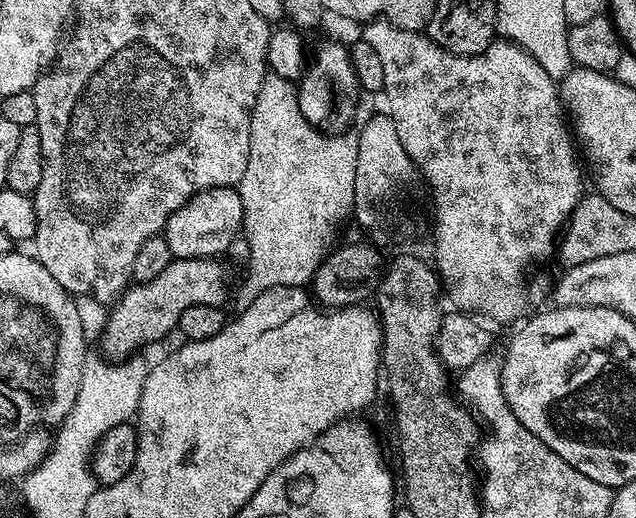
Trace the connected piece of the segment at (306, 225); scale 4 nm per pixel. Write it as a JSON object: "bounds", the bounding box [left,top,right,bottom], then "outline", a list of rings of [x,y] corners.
{"bounds":[235,73,359,312],"outline":[[[272,73],[266,74],[263,85],[259,89],[259,97],[255,103],[253,117],[251,119],[251,141],[249,142],[249,160],[247,161],[247,173],[243,173],[239,184],[241,200],[244,209],[244,225],[242,227],[243,239],[246,239],[249,247],[249,271],[239,286],[235,295],[235,311],[243,312],[255,301],[260,294],[273,288],[304,287],[306,288],[318,271],[325,258],[334,248],[335,242],[330,236],[337,223],[343,220],[346,215],[352,212],[354,193],[355,193],[355,161],[359,157],[359,145],[357,144],[357,135],[353,133],[342,133],[339,135],[327,135],[323,131],[311,126],[307,117],[303,117],[300,109],[300,103],[297,100],[297,87],[292,82]]]}

